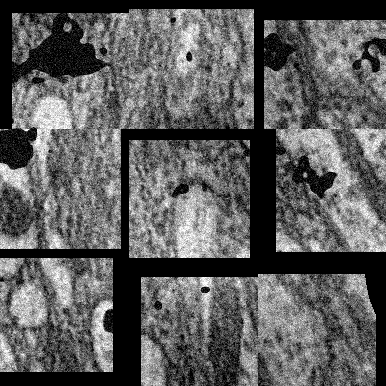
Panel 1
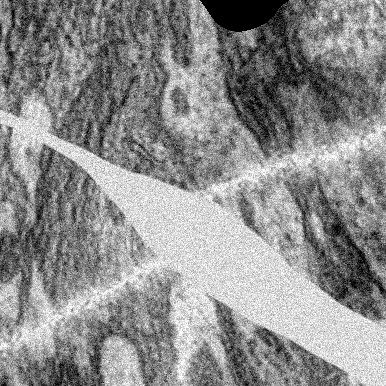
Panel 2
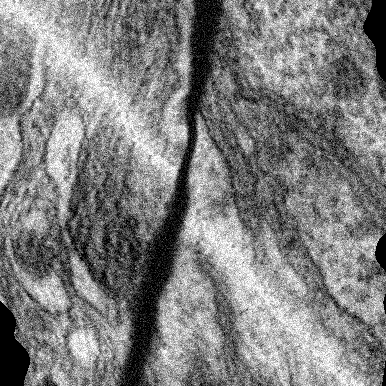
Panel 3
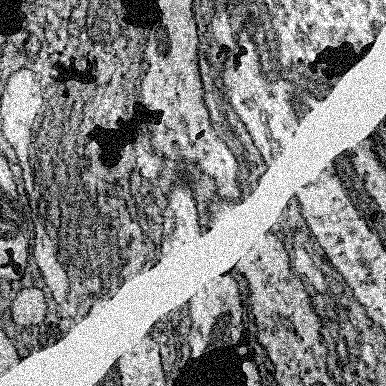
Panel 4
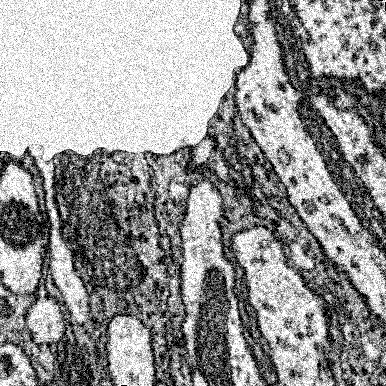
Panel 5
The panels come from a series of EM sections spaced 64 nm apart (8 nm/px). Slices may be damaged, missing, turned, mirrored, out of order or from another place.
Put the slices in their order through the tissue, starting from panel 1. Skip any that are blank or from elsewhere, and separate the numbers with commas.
1, 5, 4, 2, 3

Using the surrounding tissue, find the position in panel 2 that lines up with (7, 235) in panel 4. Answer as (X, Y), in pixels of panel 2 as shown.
(4, 268)

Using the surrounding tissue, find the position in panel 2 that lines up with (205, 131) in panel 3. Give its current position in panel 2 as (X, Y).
(235, 113)

